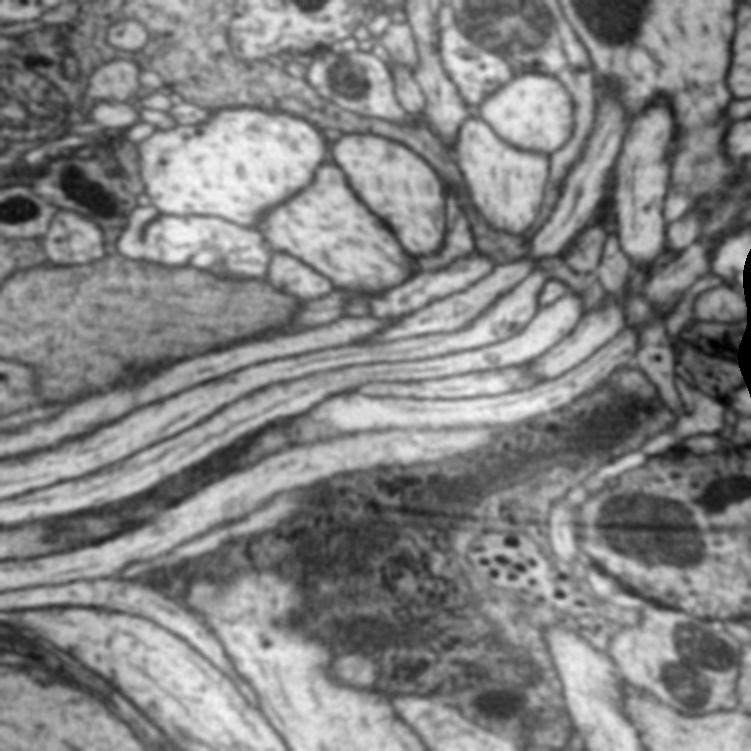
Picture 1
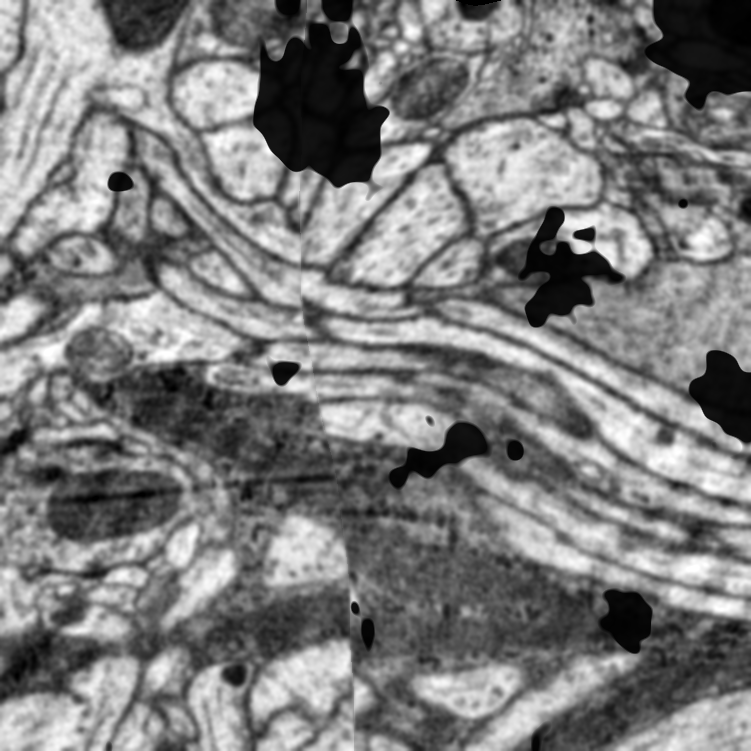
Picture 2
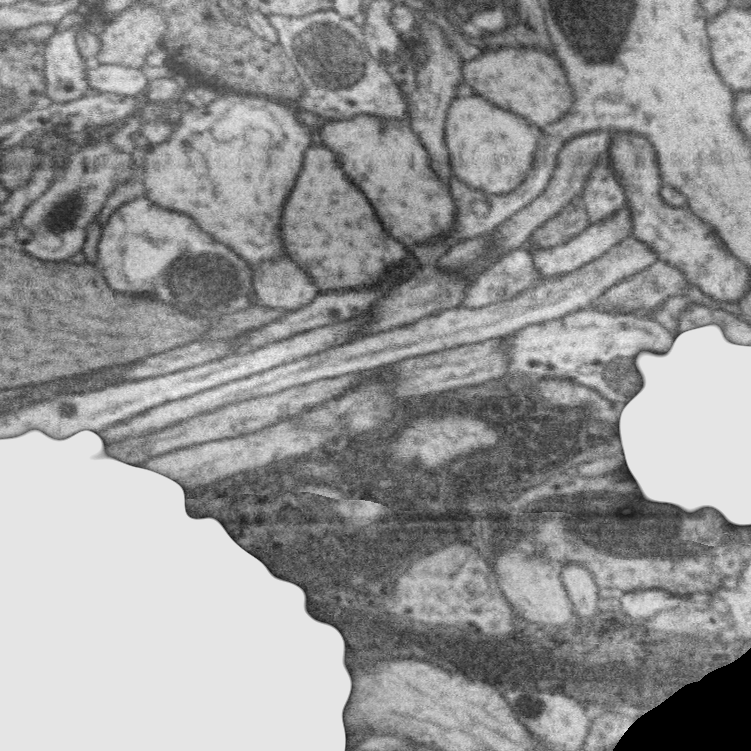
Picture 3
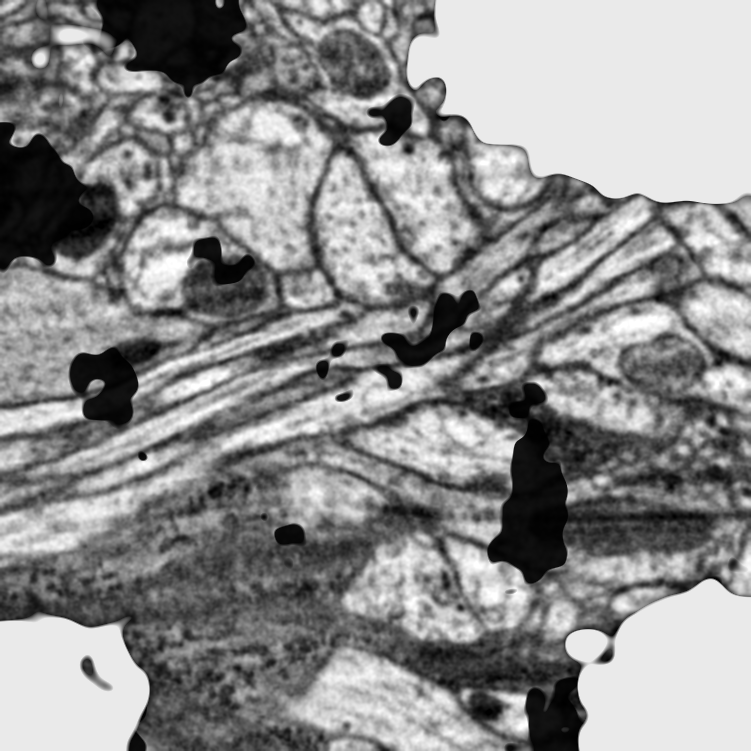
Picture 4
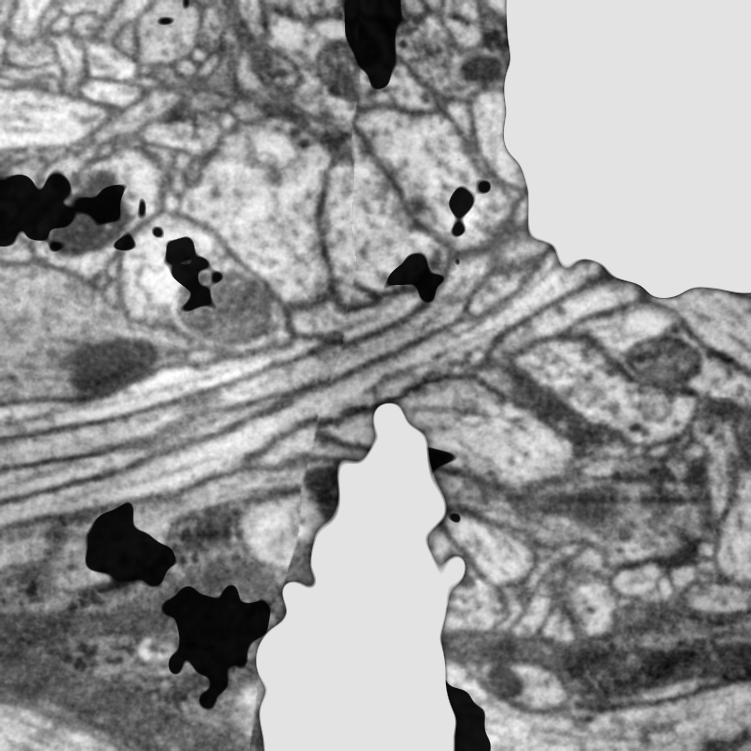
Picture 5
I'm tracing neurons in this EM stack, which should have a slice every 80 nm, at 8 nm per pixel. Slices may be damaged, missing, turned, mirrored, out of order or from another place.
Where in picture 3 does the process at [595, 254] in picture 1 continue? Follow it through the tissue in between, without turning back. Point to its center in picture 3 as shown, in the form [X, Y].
[571, 222]

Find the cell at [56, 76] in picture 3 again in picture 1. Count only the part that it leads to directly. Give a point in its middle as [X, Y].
[120, 114]

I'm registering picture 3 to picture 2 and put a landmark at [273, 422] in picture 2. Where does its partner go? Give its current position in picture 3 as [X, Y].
[440, 446]

